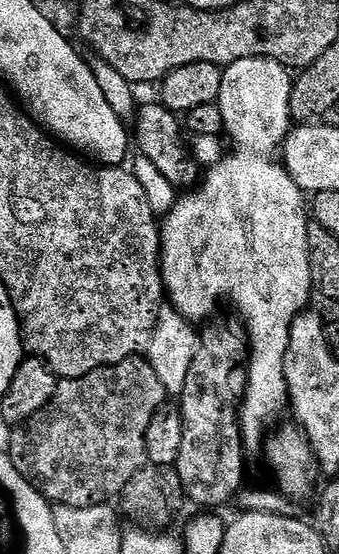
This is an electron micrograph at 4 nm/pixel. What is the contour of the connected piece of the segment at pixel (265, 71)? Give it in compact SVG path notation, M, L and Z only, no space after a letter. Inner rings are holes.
M248 57L230 64L222 71L222 84L216 110L220 116L221 130L226 130L230 134L230 139L234 142L234 147L238 150L238 159L246 167L222 167L214 165L209 168L206 180L202 183L199 191L190 191L186 196L179 198L169 211L165 212L164 218L160 223L160 276L165 294L168 296L169 306L175 307L185 319L199 321L210 311L210 306L217 299L227 299L234 303L238 310L238 315L242 318L241 326L248 340L248 378L246 381L246 393L240 404L240 426L242 429L242 442L247 448L254 447L263 442L264 434L262 430L266 427L266 422L277 413L280 407L286 407L288 403L288 392L286 390L286 350L290 344L290 327L303 312L306 302L312 296L314 282L310 276L310 242L308 241L308 199L301 189L292 181L292 177L287 173L285 166L270 167L270 158L274 154L279 154L280 148L286 140L286 136L292 130L292 120L290 117L290 88L292 86L292 75L287 67L280 61L269 59L268 57Z

